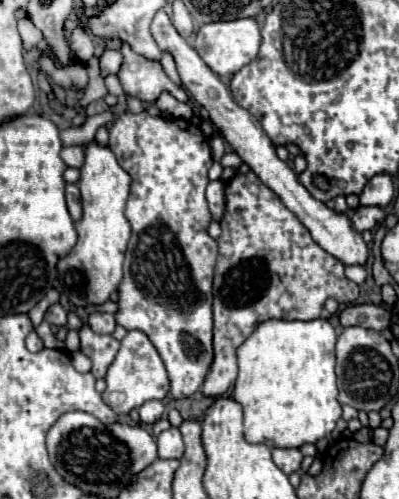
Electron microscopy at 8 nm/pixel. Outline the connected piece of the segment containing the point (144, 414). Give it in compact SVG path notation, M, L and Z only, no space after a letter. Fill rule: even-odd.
M153 400L153 402L145 402L143 406L139 406L139 418L143 422L155 424L165 412L165 404L161 400Z

